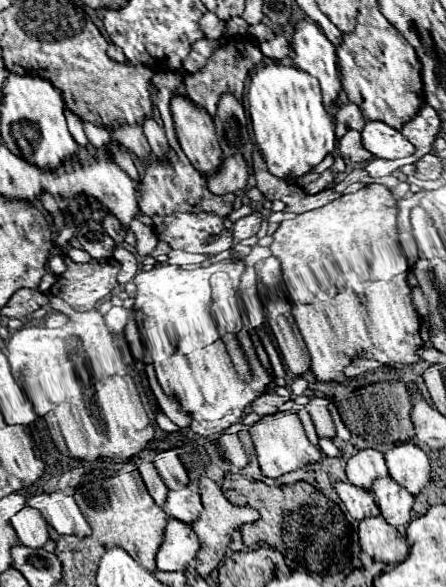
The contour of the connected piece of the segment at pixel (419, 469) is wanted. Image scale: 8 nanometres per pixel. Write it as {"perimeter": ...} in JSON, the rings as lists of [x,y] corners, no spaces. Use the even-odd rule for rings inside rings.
{"perimeter":[[[398,444],[386,454],[386,466],[390,478],[404,486],[412,496],[416,496],[430,480],[430,462],[428,456],[414,444]]]}

